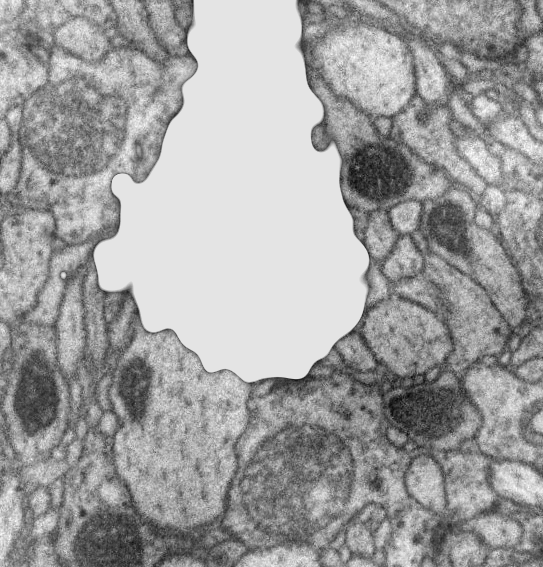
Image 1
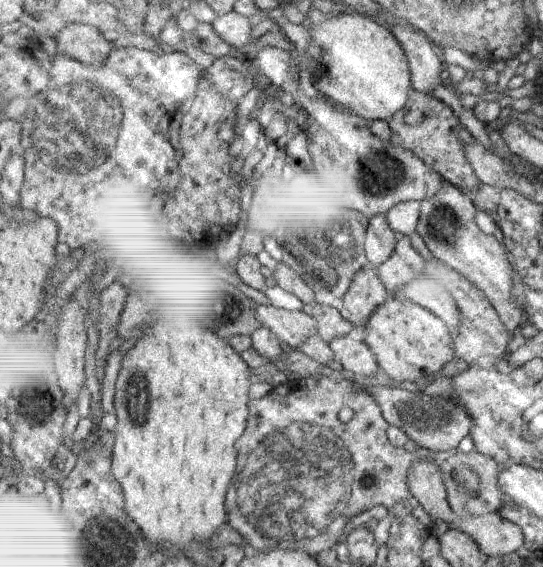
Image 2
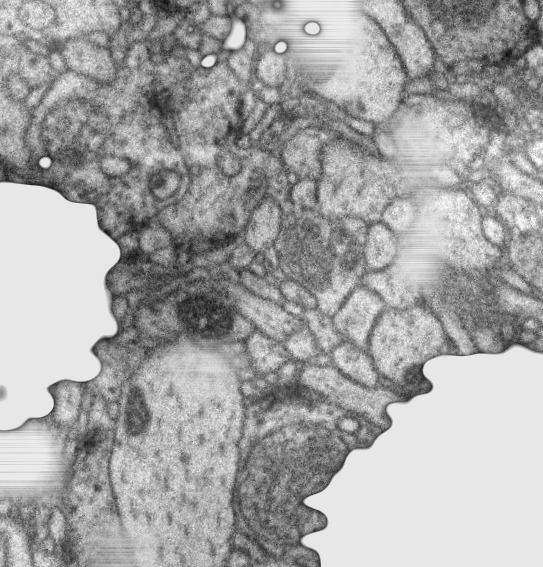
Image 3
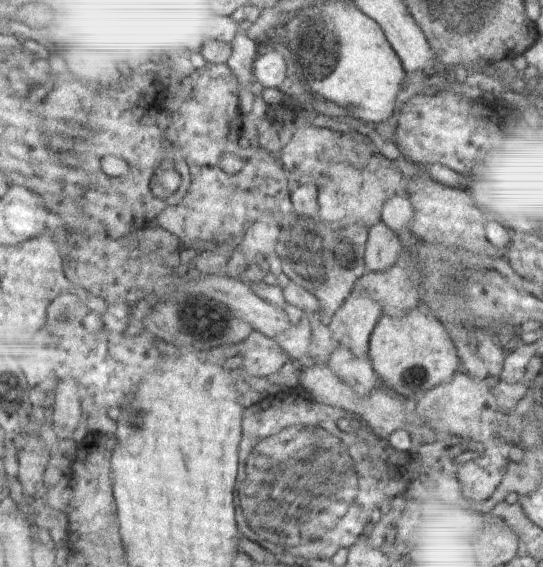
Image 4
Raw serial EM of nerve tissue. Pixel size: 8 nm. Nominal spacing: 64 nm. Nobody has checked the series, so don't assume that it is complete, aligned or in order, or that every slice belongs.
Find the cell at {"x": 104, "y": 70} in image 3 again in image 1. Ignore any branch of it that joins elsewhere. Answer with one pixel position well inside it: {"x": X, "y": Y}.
{"x": 78, "y": 36}

